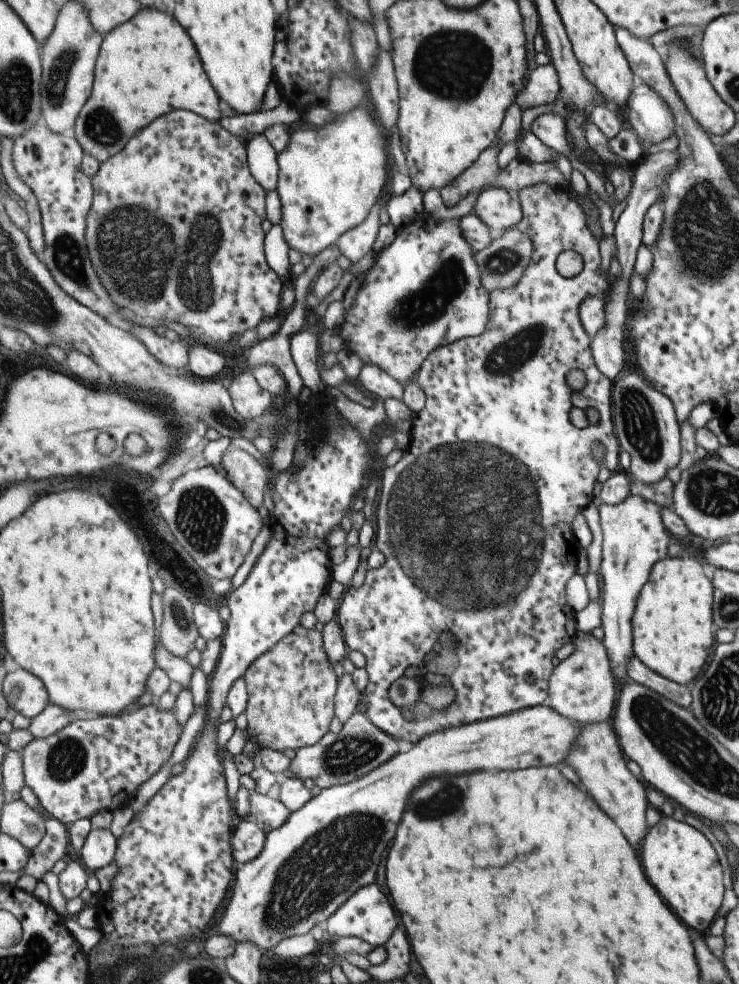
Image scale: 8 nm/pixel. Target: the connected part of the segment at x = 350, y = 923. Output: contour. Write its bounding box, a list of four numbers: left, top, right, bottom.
[323,883,397,947]

